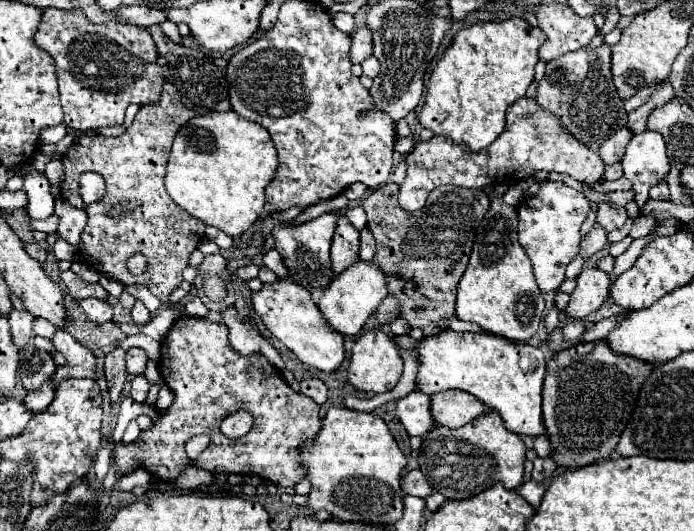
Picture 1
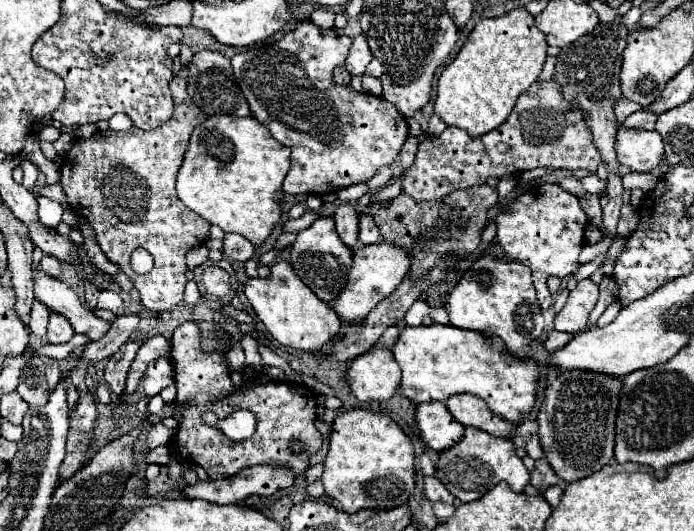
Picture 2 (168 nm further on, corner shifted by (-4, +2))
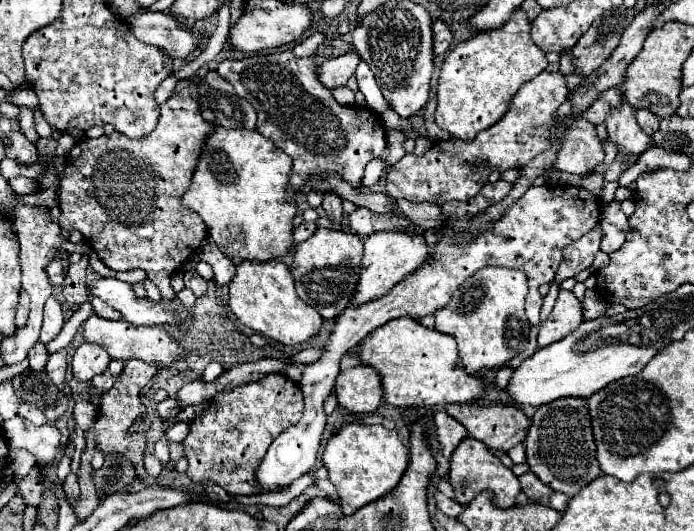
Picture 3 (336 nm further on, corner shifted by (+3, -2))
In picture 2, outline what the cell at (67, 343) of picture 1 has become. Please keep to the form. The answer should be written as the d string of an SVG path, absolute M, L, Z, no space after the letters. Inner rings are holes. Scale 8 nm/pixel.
M50 313L50 321L48 321L48 333L46 339L50 343L68 343L74 337L74 329L72 325L58 313Z

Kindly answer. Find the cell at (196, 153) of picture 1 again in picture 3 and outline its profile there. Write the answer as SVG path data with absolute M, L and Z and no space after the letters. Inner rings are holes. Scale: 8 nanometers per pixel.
M201 109L201 115L213 129L203 143L191 185L181 195L181 205L201 215L209 237L225 255L259 263L285 255L293 243L295 217L295 191L287 187L291 159L259 131L225 129L215 123L209 109Z

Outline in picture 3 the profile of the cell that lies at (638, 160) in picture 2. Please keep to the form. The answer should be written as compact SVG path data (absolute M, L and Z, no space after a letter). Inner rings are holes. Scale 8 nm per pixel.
M623 101L623 105L607 117L605 125L609 139L615 143L617 153L623 157L639 157L651 145L651 137L641 131L635 121L635 109L627 101Z

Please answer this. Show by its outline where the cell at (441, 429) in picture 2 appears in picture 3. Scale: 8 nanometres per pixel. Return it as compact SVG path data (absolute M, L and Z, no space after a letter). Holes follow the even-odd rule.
M435 411L433 423L437 429L437 439L441 443L441 455L449 459L455 447L463 441L463 437L467 437L467 429L461 423L457 423L455 419L449 419L445 411Z

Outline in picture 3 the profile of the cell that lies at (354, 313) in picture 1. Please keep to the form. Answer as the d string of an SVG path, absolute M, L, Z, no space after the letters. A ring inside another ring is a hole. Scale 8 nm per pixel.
M377 231L371 237L363 239L363 245L365 245L365 253L361 259L359 283L355 287L349 305L363 305L387 295L399 283L399 279L405 279L415 269L419 269L429 255L423 235L411 235L405 231Z

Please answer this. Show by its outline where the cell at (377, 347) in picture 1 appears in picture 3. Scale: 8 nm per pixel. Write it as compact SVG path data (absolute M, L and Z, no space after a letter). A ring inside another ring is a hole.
M357 365L341 371L335 381L339 405L351 413L371 413L383 401L383 383L375 367Z

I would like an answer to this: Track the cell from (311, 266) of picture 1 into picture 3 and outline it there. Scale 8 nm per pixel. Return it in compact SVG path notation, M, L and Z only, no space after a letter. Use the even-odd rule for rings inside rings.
M317 229L309 239L295 247L291 273L295 279L297 295L315 307L323 319L337 317L347 305L359 279L359 263L363 257L363 245L357 235L337 229Z

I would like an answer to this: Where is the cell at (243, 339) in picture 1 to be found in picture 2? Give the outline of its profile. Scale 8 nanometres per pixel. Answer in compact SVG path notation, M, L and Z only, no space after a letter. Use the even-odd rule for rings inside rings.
M240 343L226 355L226 361L228 361L230 371L240 371L244 367L244 351L242 351Z

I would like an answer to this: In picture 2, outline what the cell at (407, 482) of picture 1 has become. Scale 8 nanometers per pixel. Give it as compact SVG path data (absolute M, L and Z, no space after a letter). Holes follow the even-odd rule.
M426 477L426 497L430 501L446 501L446 503L458 503L454 495L444 487L444 483L438 477Z

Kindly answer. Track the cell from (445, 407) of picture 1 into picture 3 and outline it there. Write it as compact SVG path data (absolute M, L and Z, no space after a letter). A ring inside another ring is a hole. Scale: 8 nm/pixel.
M445 405L445 413L453 419L457 419L473 439L485 443L493 451L509 451L517 443L523 443L527 431L529 431L529 419L523 413L523 409L513 405Z

